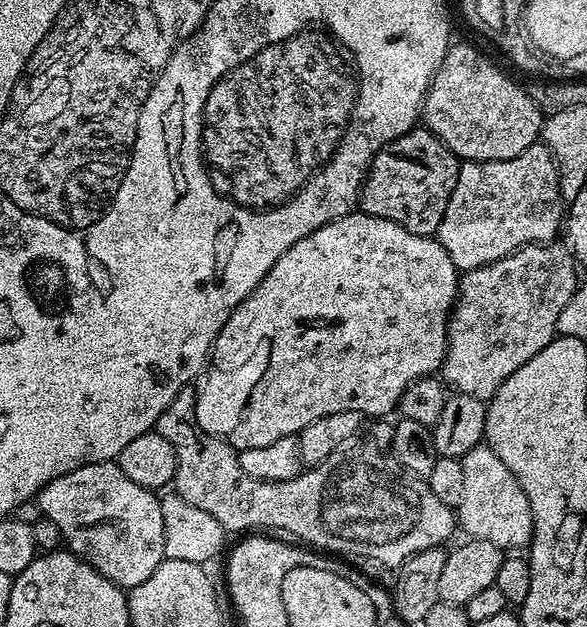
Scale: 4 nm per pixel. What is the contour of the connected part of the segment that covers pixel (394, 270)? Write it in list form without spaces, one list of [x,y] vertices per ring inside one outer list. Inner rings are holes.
[[[351,212],[342,218],[332,220],[316,232],[304,236],[304,240],[296,240],[276,264],[260,280],[260,284],[247,296],[228,316],[224,328],[220,328],[220,336],[214,341],[218,350],[222,346],[242,346],[242,342],[258,342],[258,346],[274,346],[274,354],[270,354],[270,370],[262,374],[262,382],[258,382],[258,390],[254,390],[254,402],[246,406],[246,414],[242,414],[242,422],[238,422],[238,430],[234,430],[234,441],[230,444],[235,450],[248,448],[264,448],[264,444],[272,444],[281,438],[293,438],[312,420],[320,420],[320,416],[332,416],[332,412],[360,412],[364,416],[370,414],[386,414],[402,401],[402,394],[418,378],[434,376],[441,371],[442,361],[446,359],[446,324],[454,309],[454,299],[458,296],[458,280],[460,272],[452,264],[452,256],[444,252],[437,237],[425,238],[419,234],[408,232],[408,228],[400,228],[392,220],[377,218],[371,214]]]

